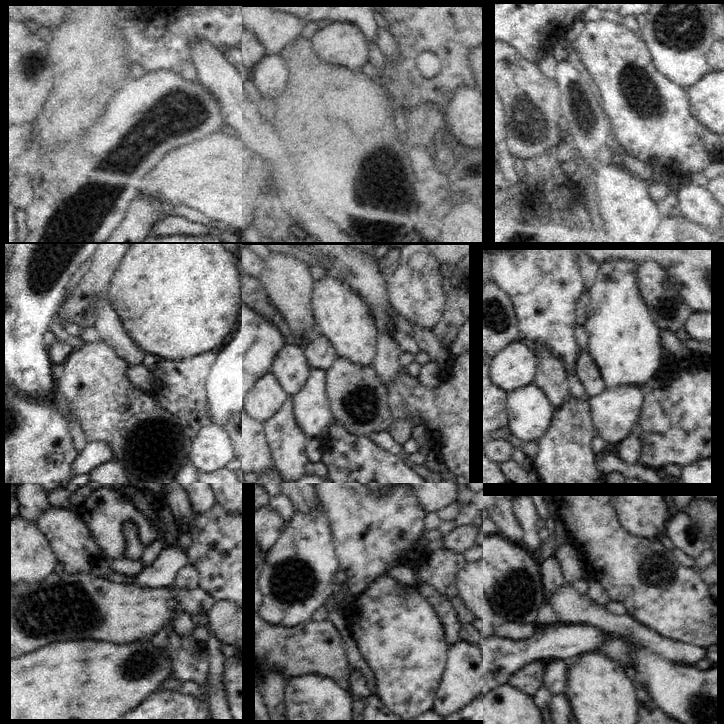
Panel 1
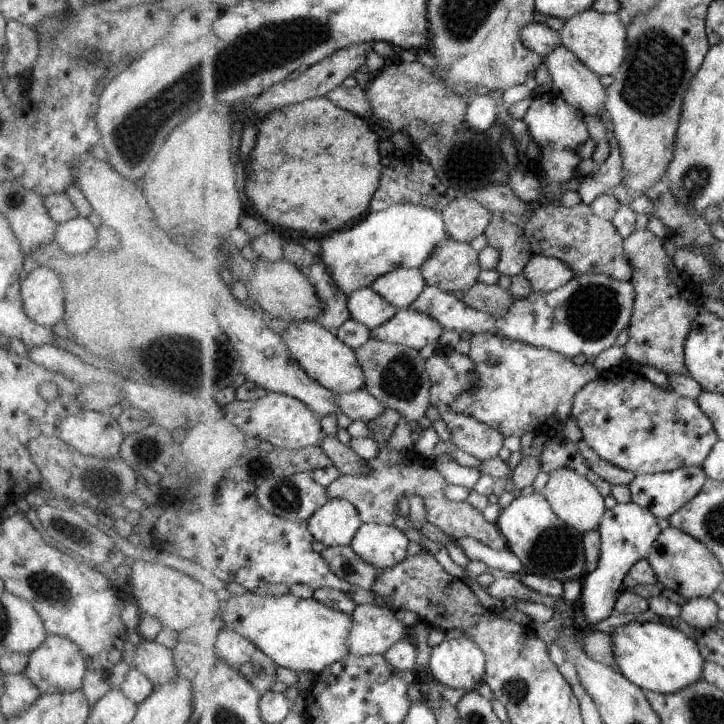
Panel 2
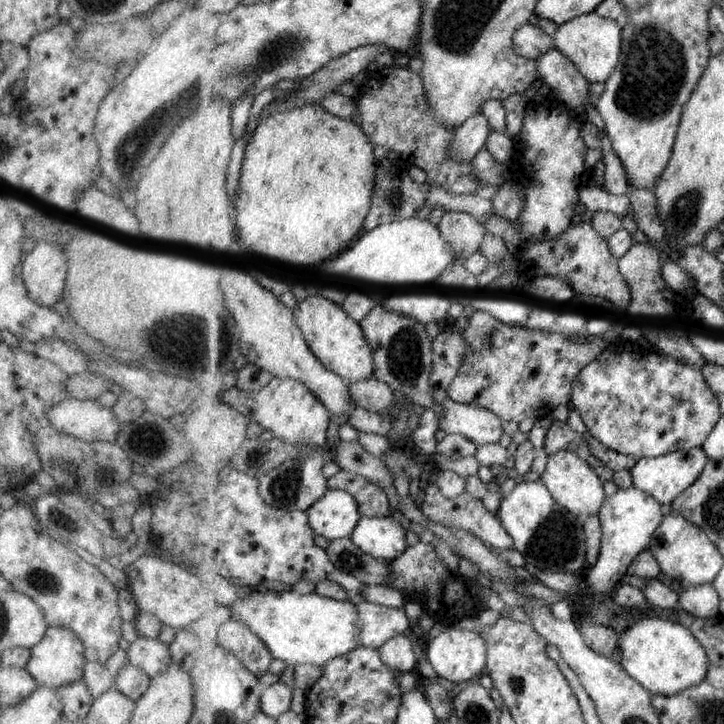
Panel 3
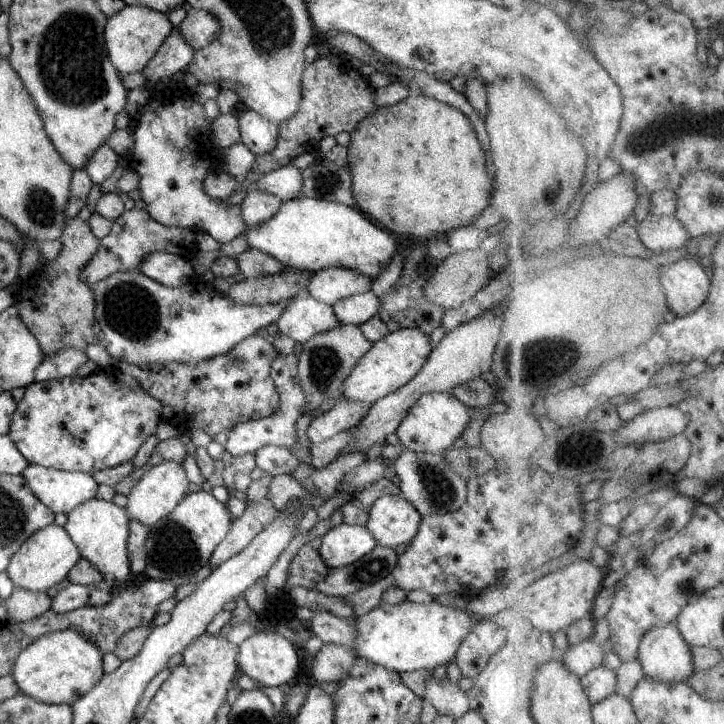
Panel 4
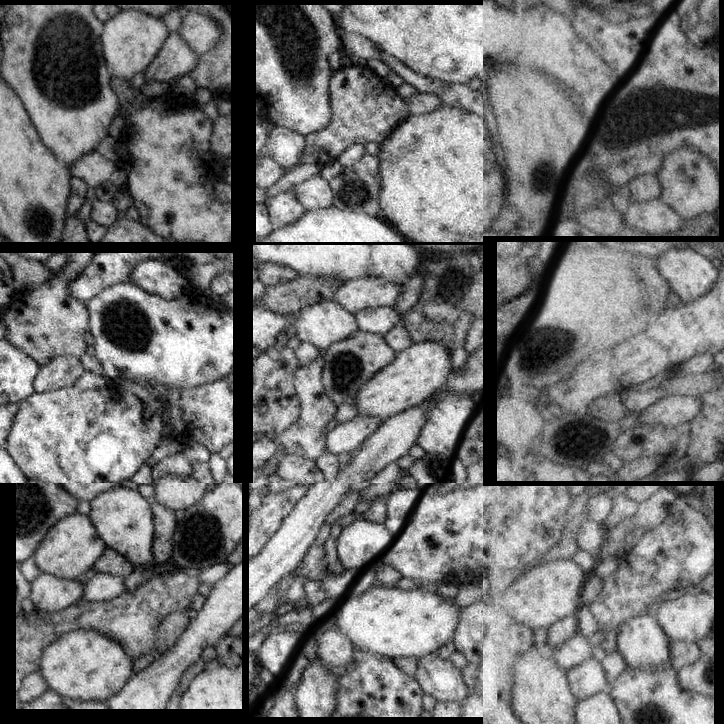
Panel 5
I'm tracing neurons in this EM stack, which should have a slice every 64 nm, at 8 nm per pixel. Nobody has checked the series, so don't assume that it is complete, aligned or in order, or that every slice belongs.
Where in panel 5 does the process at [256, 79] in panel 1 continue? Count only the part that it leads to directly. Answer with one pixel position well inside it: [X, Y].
[653, 217]

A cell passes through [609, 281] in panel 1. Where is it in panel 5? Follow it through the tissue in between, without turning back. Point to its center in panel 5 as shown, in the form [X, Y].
[392, 623]

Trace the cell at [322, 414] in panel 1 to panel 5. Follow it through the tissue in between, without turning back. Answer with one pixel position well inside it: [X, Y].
[326, 322]

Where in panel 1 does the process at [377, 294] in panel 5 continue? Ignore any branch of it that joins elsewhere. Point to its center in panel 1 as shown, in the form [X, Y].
[265, 399]

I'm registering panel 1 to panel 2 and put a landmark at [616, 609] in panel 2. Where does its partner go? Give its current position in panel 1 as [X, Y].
[565, 659]

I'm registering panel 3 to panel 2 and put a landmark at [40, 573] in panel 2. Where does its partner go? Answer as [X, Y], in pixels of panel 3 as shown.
[41, 568]

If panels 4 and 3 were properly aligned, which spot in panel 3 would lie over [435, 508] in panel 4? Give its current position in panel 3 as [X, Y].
[290, 501]

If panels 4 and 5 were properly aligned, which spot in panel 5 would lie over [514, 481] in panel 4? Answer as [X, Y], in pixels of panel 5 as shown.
[516, 472]

